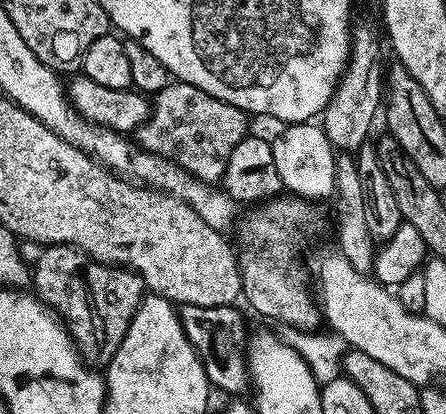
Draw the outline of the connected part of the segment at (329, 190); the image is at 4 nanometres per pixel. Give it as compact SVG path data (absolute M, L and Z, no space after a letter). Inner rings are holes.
M291 122L279 137L271 140L273 162L281 174L284 189L303 200L330 201L335 194L335 158L337 150L329 142L325 130L315 122Z

